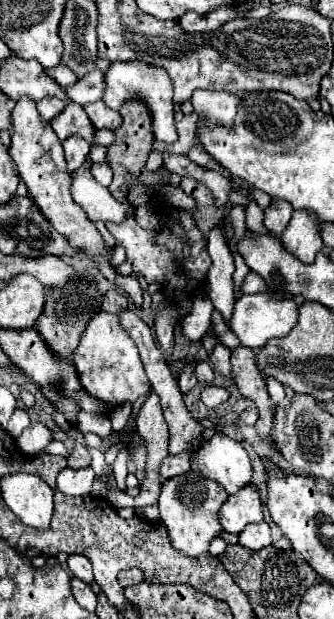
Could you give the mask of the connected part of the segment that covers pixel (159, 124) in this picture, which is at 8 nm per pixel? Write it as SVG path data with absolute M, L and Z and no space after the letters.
M112 62L108 72L106 72L106 90L104 90L104 104L110 106L112 110L120 110L120 106L132 98L140 96L152 114L152 130L156 140L172 144L178 140L176 126L174 126L174 108L172 108L172 86L170 78L162 68L156 66L142 66L142 62Z

